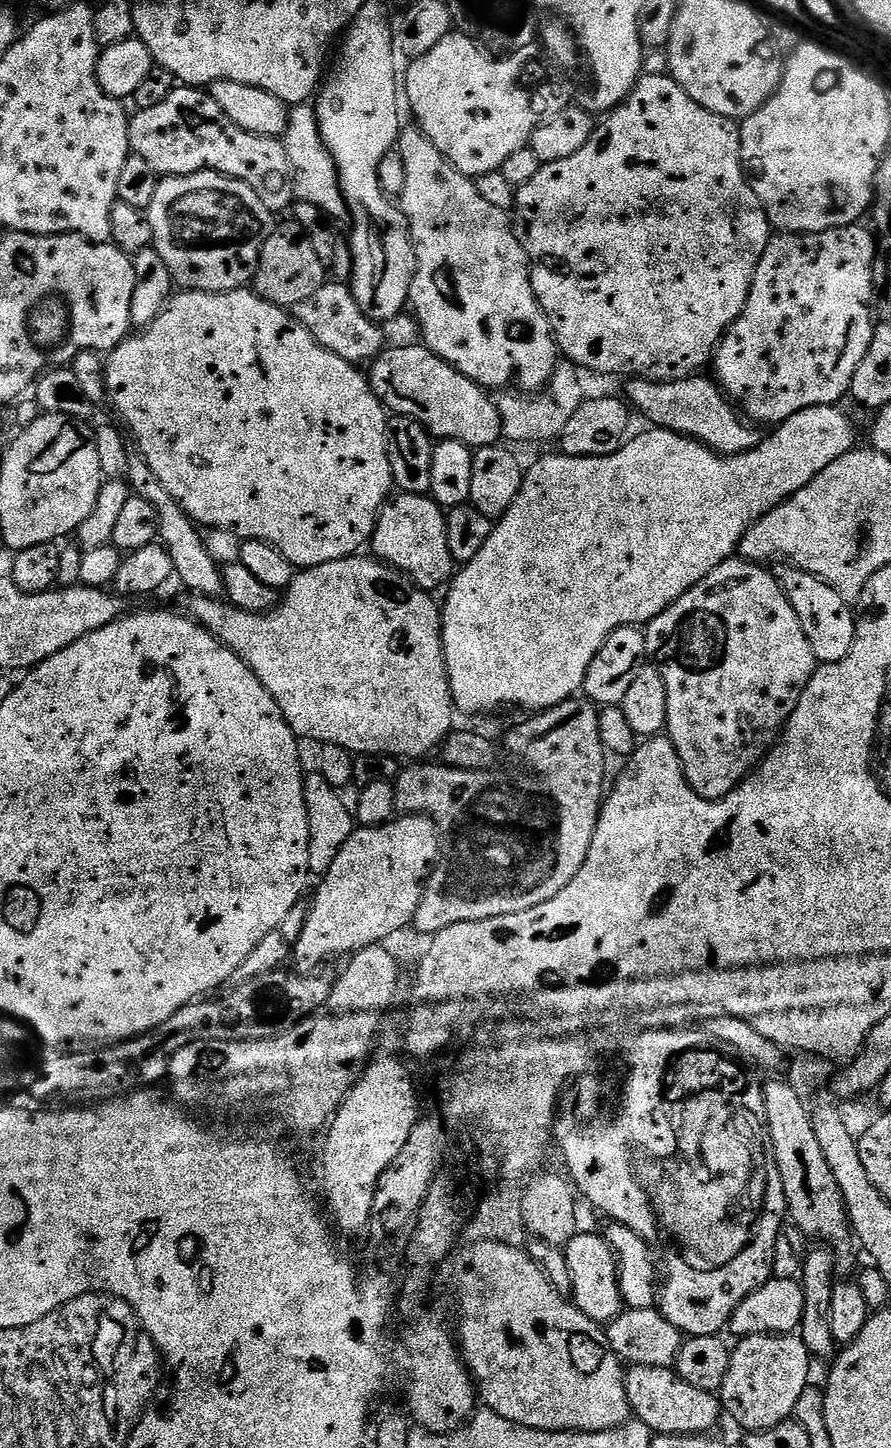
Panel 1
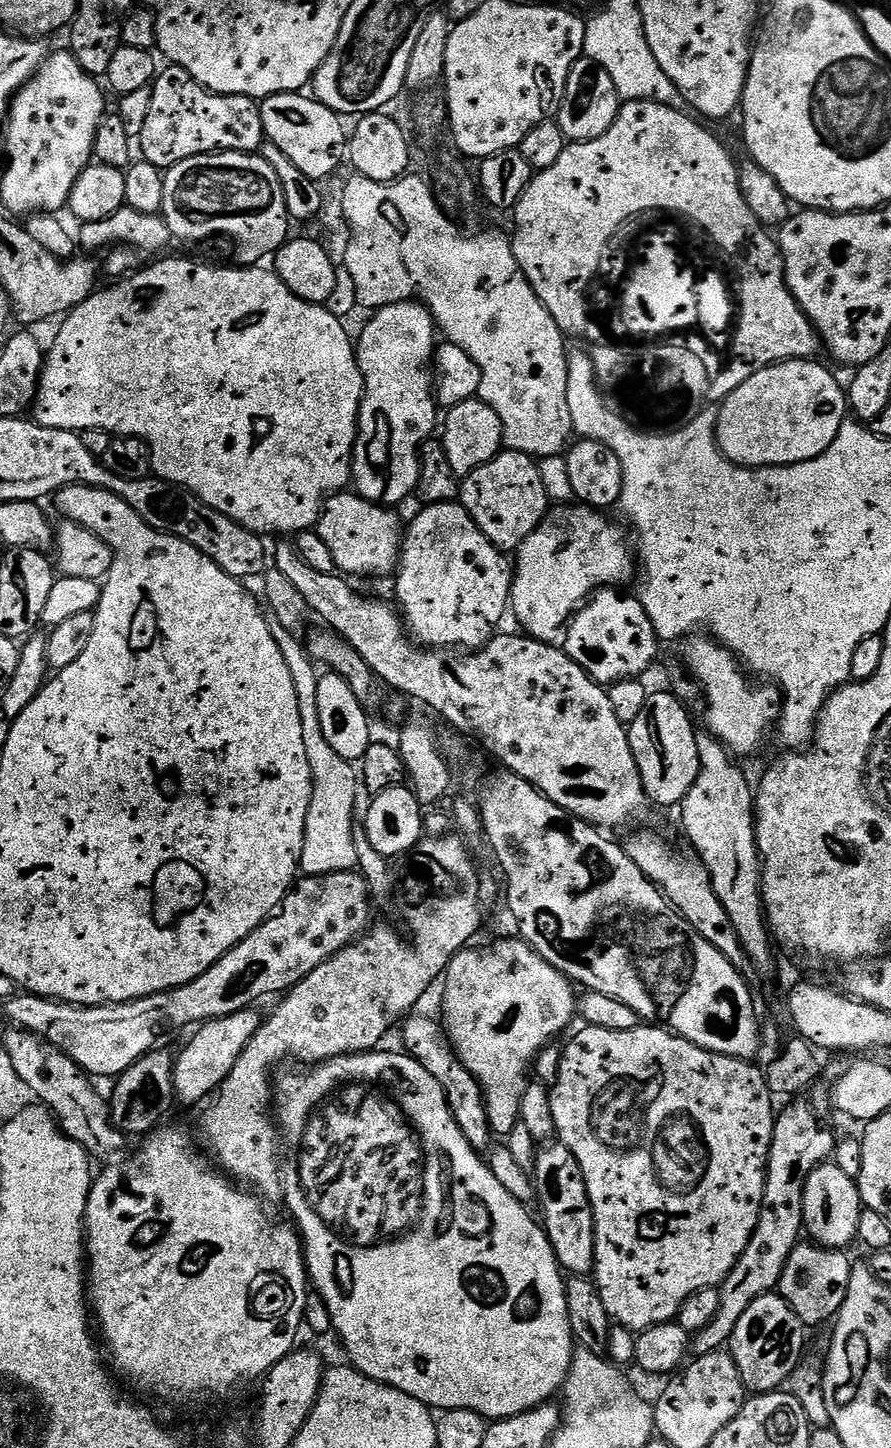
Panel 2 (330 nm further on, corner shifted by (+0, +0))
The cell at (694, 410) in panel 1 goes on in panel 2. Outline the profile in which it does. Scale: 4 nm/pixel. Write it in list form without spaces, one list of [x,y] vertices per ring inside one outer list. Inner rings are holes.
[[[809,358],[806,360],[784,360],[781,364],[772,364],[766,370],[758,370],[758,374],[754,374],[754,378],[750,378],[750,382],[742,382],[742,386],[738,386],[738,390],[734,390],[734,394],[723,398],[716,417],[716,441],[729,462],[745,468],[779,468],[785,464],[801,464],[807,460],[813,460],[828,450],[828,447],[834,442],[834,438],[838,438],[838,430],[844,425],[850,409],[845,389],[842,384],[836,381],[835,374],[823,368],[822,365],[815,364],[816,362],[815,359]]]

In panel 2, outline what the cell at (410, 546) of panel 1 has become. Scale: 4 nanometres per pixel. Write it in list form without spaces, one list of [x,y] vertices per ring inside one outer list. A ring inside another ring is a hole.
[[[352,490],[333,495],[327,501],[326,511],[320,517],[318,531],[322,542],[326,542],[330,549],[330,554],[334,554],[334,562],[341,573],[349,577],[391,577],[399,569],[406,528],[403,523],[400,525],[399,518],[392,512],[395,511],[391,507],[372,504]]]

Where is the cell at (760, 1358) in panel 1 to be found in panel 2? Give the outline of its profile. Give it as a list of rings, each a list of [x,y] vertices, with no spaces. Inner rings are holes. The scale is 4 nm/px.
[[[769,1294],[750,1302],[746,1314],[742,1314],[738,1326],[734,1326],[730,1341],[730,1351],[738,1366],[738,1374],[742,1374],[742,1382],[749,1393],[775,1392],[789,1383],[796,1368],[805,1359],[804,1332],[806,1326],[783,1296]]]

